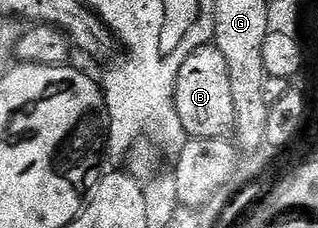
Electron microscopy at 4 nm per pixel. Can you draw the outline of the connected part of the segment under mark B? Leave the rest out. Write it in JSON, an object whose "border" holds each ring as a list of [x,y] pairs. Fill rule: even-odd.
{"border":[[[215,44],[199,46],[193,54],[184,58],[184,63],[176,73],[174,97],[178,120],[189,139],[228,140],[233,137],[236,128],[233,89],[230,88],[226,60]]]}

